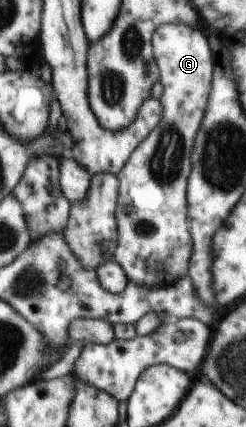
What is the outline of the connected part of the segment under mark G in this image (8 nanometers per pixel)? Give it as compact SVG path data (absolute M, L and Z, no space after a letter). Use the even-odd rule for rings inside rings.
M164 24L152 37L153 55L164 90L159 100L162 114L158 126L134 149L122 170L116 174L119 182L115 208L118 238L113 257L128 279L138 286L172 283L188 276L189 263L194 260L187 219L187 180L191 173L195 138L207 109L214 74L213 54L206 34L205 29L187 24Z

